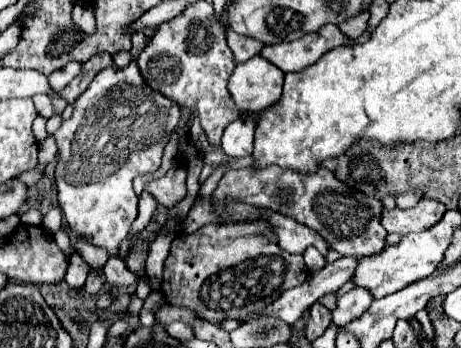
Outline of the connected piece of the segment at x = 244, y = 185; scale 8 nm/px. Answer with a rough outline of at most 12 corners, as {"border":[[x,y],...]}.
{"border":[[228,169],[212,201],[270,207],[330,249],[376,255],[382,203],[334,173]]}

